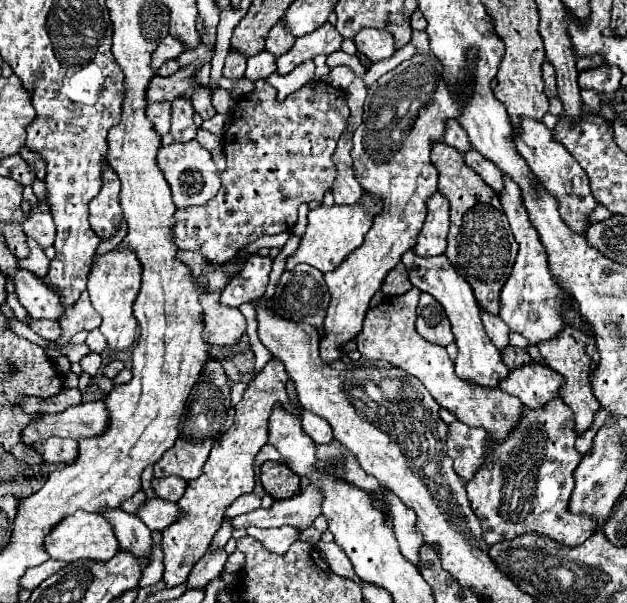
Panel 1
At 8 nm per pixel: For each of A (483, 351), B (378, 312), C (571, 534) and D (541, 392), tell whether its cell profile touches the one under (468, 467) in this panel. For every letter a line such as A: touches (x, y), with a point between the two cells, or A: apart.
A: apart
B: touches (474, 426)
C: touches (483, 463)
D: apart

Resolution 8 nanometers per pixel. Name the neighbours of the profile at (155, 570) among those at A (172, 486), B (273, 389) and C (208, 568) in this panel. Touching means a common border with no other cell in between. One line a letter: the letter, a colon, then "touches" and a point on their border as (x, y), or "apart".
A: apart
B: touches (163, 561)
C: apart

